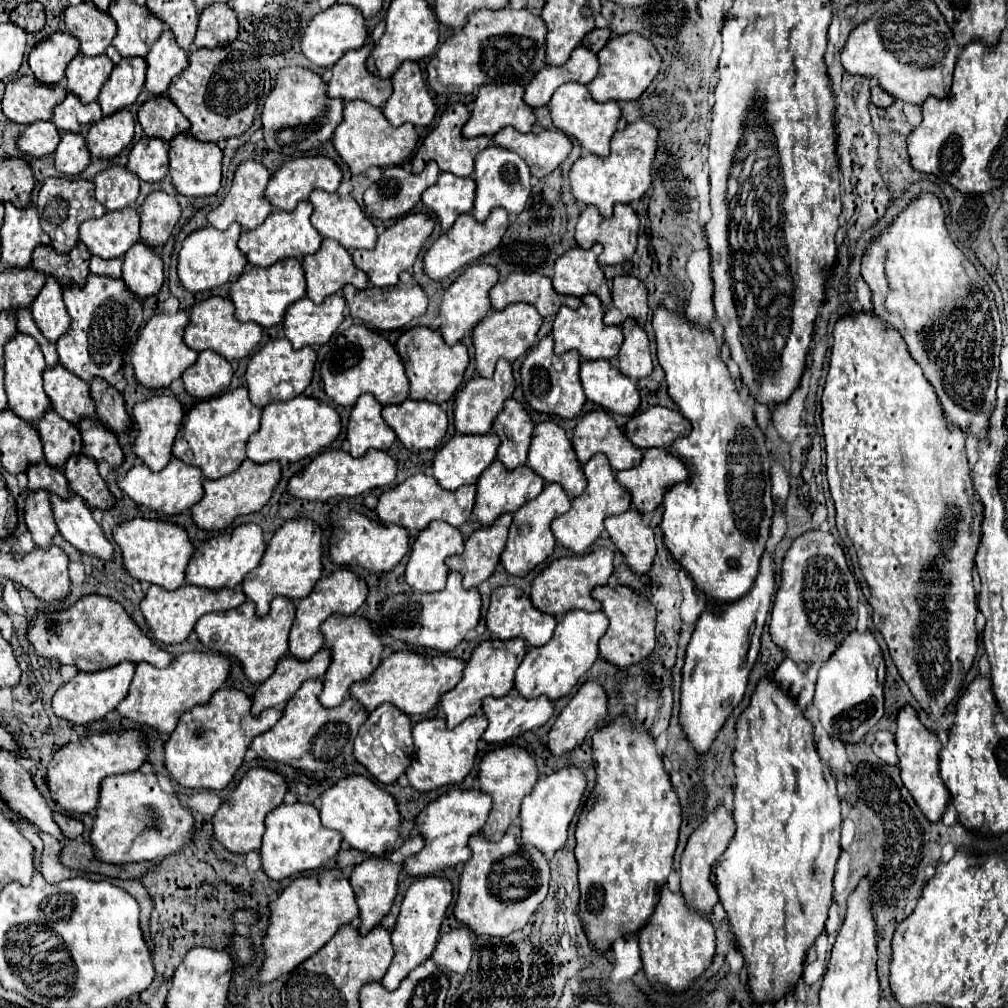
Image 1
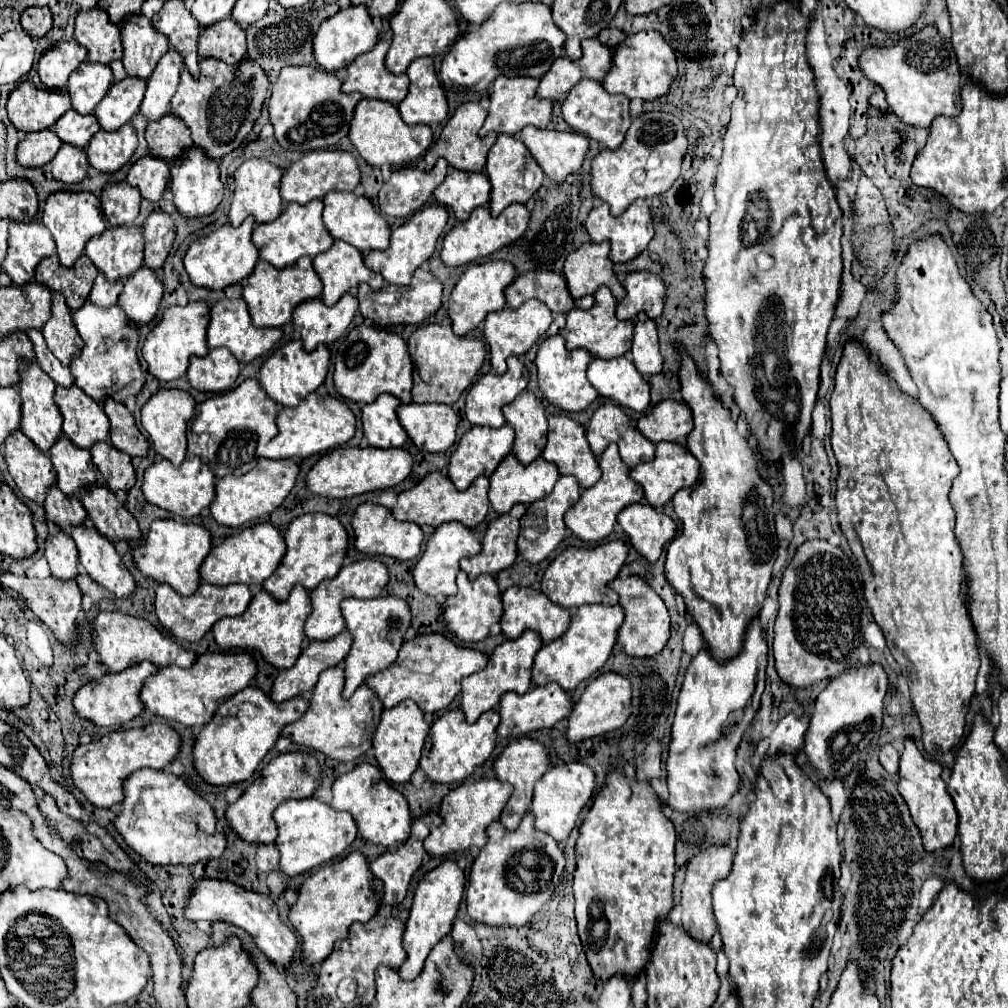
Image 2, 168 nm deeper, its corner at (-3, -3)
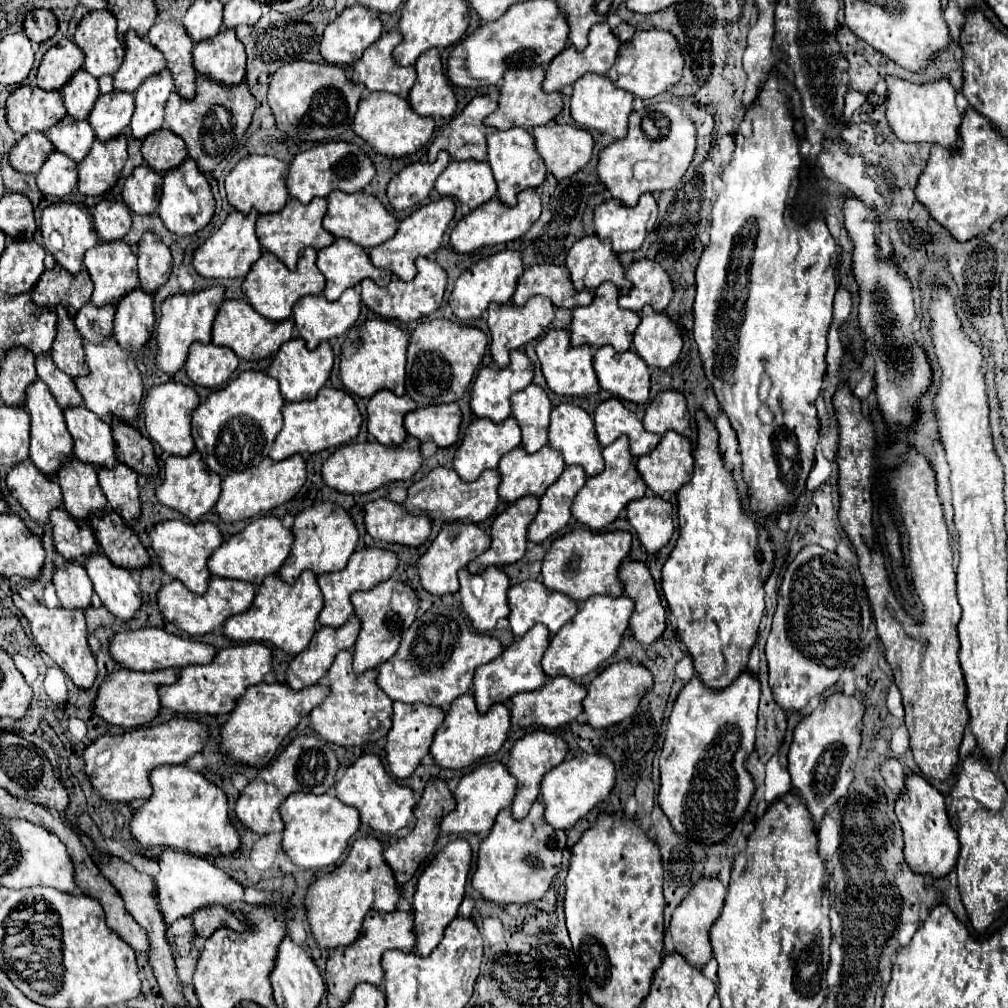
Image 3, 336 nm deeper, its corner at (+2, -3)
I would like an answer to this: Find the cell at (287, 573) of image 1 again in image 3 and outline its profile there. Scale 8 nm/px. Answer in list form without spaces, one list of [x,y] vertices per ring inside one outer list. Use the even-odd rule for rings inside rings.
[[[330,501],[312,505],[304,509],[302,513],[298,513],[292,533],[296,537],[292,551],[278,573],[286,583],[294,583],[300,577],[300,573],[306,569],[314,571],[316,575],[330,573],[330,571],[342,571],[358,543],[358,529],[356,529],[354,519],[344,507],[330,503]]]

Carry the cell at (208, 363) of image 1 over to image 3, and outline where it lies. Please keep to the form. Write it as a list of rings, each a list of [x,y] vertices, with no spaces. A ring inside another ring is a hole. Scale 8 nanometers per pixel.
[[[192,343],[186,373],[188,377],[202,387],[224,387],[230,375],[238,369],[238,355],[230,347],[220,347],[214,343]]]

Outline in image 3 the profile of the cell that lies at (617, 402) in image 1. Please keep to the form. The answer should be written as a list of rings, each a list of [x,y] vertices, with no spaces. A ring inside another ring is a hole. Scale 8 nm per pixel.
[[[614,347],[594,351],[594,369],[600,387],[614,397],[644,405],[650,395],[650,371],[636,351],[618,353]]]

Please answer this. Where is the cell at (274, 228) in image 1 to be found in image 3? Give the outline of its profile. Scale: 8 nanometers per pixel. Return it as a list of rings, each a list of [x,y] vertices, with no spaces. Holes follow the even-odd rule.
[[[314,197],[312,203],[308,203],[308,205],[298,203],[298,199],[290,199],[282,211],[270,213],[270,215],[260,215],[256,221],[256,235],[260,239],[260,245],[266,251],[280,257],[288,269],[296,269],[298,255],[304,247],[314,247],[318,251],[318,249],[332,245],[332,241],[336,239],[322,225],[322,219],[326,215],[326,207],[328,207],[328,203],[324,197]]]

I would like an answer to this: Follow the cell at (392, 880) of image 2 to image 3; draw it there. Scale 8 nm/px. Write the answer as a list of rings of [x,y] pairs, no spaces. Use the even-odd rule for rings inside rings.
[[[430,779],[426,783],[426,789],[422,793],[422,799],[420,803],[414,807],[414,815],[418,819],[418,825],[414,827],[414,831],[408,835],[408,837],[402,837],[398,839],[394,845],[390,845],[386,851],[384,851],[384,857],[388,861],[388,865],[392,867],[394,875],[396,875],[396,883],[402,887],[418,869],[418,865],[424,861],[424,857],[432,851],[434,843],[436,843],[436,837],[438,837],[438,823],[440,819],[450,813],[454,809],[454,795],[452,791],[448,789],[448,783],[444,779]]]

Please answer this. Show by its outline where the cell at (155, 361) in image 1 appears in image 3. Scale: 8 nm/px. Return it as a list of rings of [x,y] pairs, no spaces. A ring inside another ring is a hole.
[[[208,287],[198,293],[176,293],[162,303],[162,317],[158,323],[158,367],[164,373],[176,373],[182,369],[188,357],[188,347],[194,341],[210,343],[212,323],[216,311],[224,303],[224,287]]]

